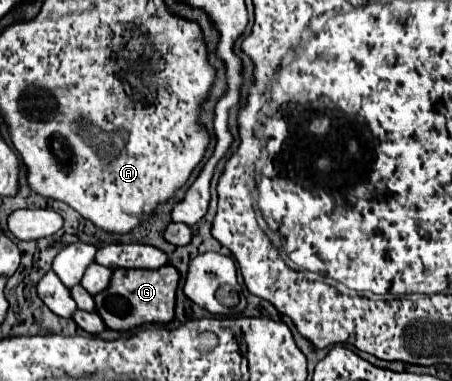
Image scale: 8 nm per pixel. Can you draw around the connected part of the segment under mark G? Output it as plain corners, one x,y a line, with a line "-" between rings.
164,266
160,270
114,270
110,286
96,294
96,312
102,316
104,324
112,330
128,332
142,324
168,324
174,320
176,290
180,274
174,266

